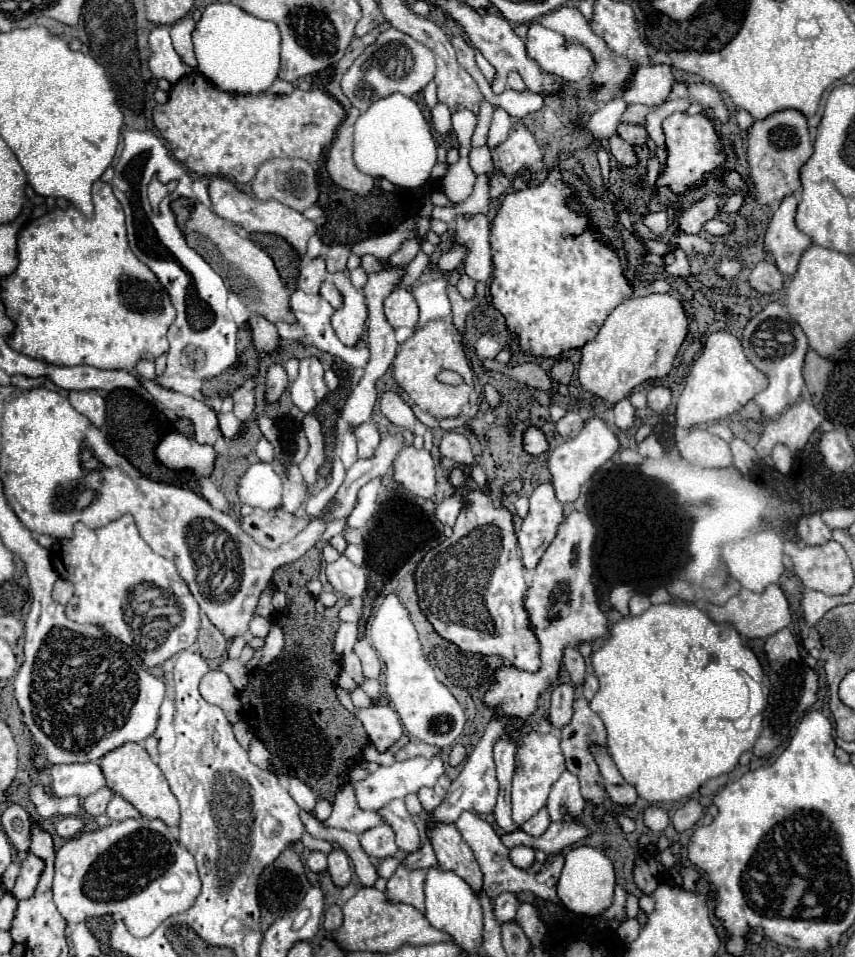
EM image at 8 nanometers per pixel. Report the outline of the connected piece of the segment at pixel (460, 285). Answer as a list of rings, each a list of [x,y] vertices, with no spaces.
[[[460,275],[460,279],[458,279],[458,283],[456,283],[456,289],[460,291],[460,295],[462,297],[466,297],[466,299],[472,299],[474,297],[474,281],[468,277],[468,275]]]

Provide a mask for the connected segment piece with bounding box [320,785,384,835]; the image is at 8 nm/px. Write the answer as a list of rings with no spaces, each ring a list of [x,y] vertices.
[[[344,785],[336,793],[334,811],[326,821],[320,821],[324,827],[344,829],[362,835],[366,829],[380,825],[384,819],[376,811],[362,811],[356,805],[354,791],[350,785]]]

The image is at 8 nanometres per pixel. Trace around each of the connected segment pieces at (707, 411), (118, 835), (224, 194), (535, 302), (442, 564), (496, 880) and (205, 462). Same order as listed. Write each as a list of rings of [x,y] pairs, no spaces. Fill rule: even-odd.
[[[716,331],[706,339],[700,357],[694,361],[686,377],[686,387],[676,405],[676,423],[684,429],[714,423],[740,411],[758,391],[764,391],[766,387],[766,375],[746,359],[740,341],[728,331]]]
[[[146,817],[124,819],[104,829],[96,829],[72,837],[70,841],[66,841],[64,847],[56,851],[52,891],[54,891],[56,909],[66,919],[68,925],[80,923],[88,917],[120,913],[128,931],[134,937],[146,937],[170,915],[188,911],[196,903],[200,889],[202,889],[202,881],[198,877],[198,869],[192,853],[186,851],[176,841],[174,829],[160,819],[146,819]]]
[[[212,177],[210,179],[210,185],[208,185],[208,191],[210,191],[210,201],[212,201],[212,209],[214,213],[218,213],[220,217],[228,219],[228,221],[234,221],[234,223],[242,223],[246,231],[254,233],[254,231],[260,231],[260,233],[274,233],[274,235],[280,235],[288,241],[288,245],[300,255],[304,257],[306,255],[306,245],[308,245],[308,239],[316,233],[316,223],[306,219],[302,213],[278,203],[278,201],[258,201],[242,191],[238,191],[228,179],[222,179],[222,177]]]
[[[552,169],[548,171],[546,179],[540,183],[540,185],[528,185],[524,189],[518,189],[518,191],[510,191],[502,197],[502,203],[500,203],[500,209],[496,213],[496,217],[492,219],[492,225],[490,225],[490,247],[492,247],[492,265],[494,265],[494,277],[492,277],[492,283],[490,283],[490,303],[502,313],[504,321],[506,321],[506,327],[510,333],[514,333],[518,337],[518,343],[520,343],[520,349],[528,355],[534,355],[534,357],[560,357],[564,351],[570,351],[570,349],[578,349],[578,347],[584,347],[590,339],[594,339],[602,327],[602,323],[606,321],[606,317],[610,315],[610,311],[614,307],[618,307],[624,299],[632,297],[634,295],[634,285],[626,279],[624,275],[624,269],[620,265],[620,257],[616,253],[616,247],[604,239],[604,235],[592,225],[592,217],[588,215],[588,211],[582,207],[582,203],[578,201],[576,197],[576,189],[568,183],[562,181],[562,173],[558,169]]]
[[[460,467],[448,473],[448,483],[456,487],[466,505],[460,511],[456,525],[452,527],[452,537],[442,541],[438,547],[430,549],[416,565],[414,581],[416,581],[418,605],[426,615],[426,619],[430,621],[430,625],[434,627],[434,631],[446,641],[458,645],[462,651],[480,655],[498,655],[502,659],[508,659],[518,669],[538,671],[540,667],[538,639],[530,631],[528,615],[522,607],[528,585],[524,581],[524,565],[518,549],[518,539],[514,533],[512,513],[506,507],[496,507],[490,497],[490,489],[488,487],[480,489],[480,485]]]
[[[462,813],[460,819],[456,821],[454,825],[458,829],[458,833],[462,835],[462,839],[468,843],[468,847],[472,849],[482,873],[484,873],[484,893],[490,897],[490,899],[496,899],[502,891],[510,891],[510,893],[520,893],[520,891],[532,891],[534,895],[542,897],[542,899],[550,899],[554,903],[558,903],[558,897],[556,897],[556,881],[560,877],[560,871],[564,867],[564,855],[554,855],[550,865],[544,869],[544,873],[536,873],[536,875],[530,875],[526,869],[520,869],[516,867],[512,861],[510,861],[510,849],[504,847],[504,843],[500,841],[500,837],[496,835],[496,831],[484,821],[480,819],[476,813]]]
[[[172,429],[160,437],[156,445],[156,459],[168,469],[188,469],[196,477],[210,477],[214,471],[216,451],[210,445],[200,445]]]

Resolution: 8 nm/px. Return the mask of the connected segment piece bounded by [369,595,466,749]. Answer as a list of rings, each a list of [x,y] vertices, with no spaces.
[[[396,595],[384,597],[382,609],[372,621],[369,636],[374,649],[384,662],[386,693],[396,713],[400,715],[406,733],[438,749],[454,745],[466,723],[464,711],[454,695],[448,691],[448,687],[436,679],[432,665],[424,659],[416,629],[408,617],[408,611],[402,607]]]

